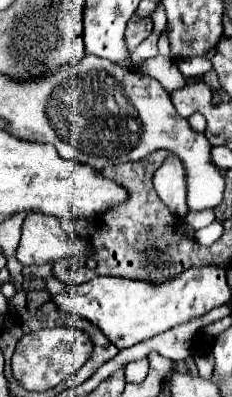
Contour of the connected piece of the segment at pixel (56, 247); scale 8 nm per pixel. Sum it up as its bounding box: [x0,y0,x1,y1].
[17,213,89,265]

